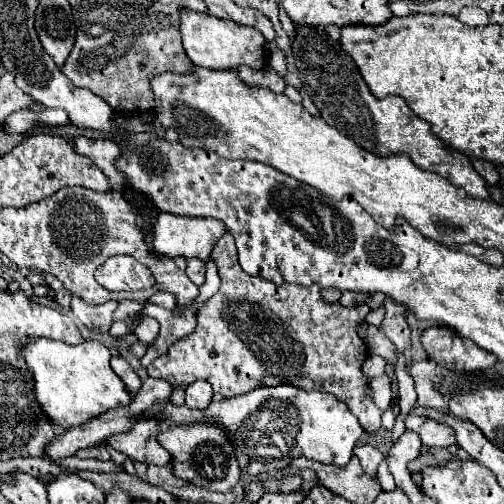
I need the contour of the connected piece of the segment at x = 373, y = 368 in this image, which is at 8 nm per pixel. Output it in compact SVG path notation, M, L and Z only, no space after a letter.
M368 356L362 365L362 371L368 378L380 377L386 372L386 364L382 356Z

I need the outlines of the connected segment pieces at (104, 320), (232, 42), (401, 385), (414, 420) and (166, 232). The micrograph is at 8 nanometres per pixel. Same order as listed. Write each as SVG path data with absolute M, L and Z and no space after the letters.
M76 296L71 298L71 310L74 316L93 331L108 332L114 322L112 318L116 308L118 308L118 302L114 300L100 306L88 306L82 298L76 298Z
M184 10L180 16L182 16L180 32L182 32L184 50L196 66L210 70L236 70L242 64L254 70L266 68L266 40L264 36L260 36L260 32L256 32L256 28L228 24L228 20L188 10Z
M400 354L398 364L396 364L396 376L398 376L398 406L400 412L408 414L416 406L416 390L414 390L414 380L406 372L406 358Z
M408 416L406 428L416 432L426 446L438 446L438 448L448 448L456 444L456 436L450 426L446 426L440 420L428 418L428 416Z
M160 214L154 226L154 252L160 256L200 258L208 262L214 242L224 234L220 220L192 220L184 216Z

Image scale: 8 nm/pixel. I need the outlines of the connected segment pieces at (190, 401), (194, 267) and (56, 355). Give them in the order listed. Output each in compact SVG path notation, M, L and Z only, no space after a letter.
M196 380L186 388L186 404L190 408L206 408L212 402L212 386L204 380Z
M188 260L186 274L196 286L202 286L204 284L204 274L206 274L206 264L200 264L200 260Z
M32 340L24 346L24 358L32 368L36 380L36 398L50 420L62 428L74 428L108 412L110 408L128 406L134 394L128 392L120 376L110 366L110 350L96 342L86 340L78 346L66 346L54 340Z

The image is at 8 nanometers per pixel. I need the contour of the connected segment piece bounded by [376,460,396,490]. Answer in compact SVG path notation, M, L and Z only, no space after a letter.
M382 460L380 462L380 466L378 466L378 482L380 482L380 486L382 486L382 490L392 490L392 488L396 488L396 484L394 484L394 480L392 480L392 474L388 472L388 464L386 464L386 460Z

